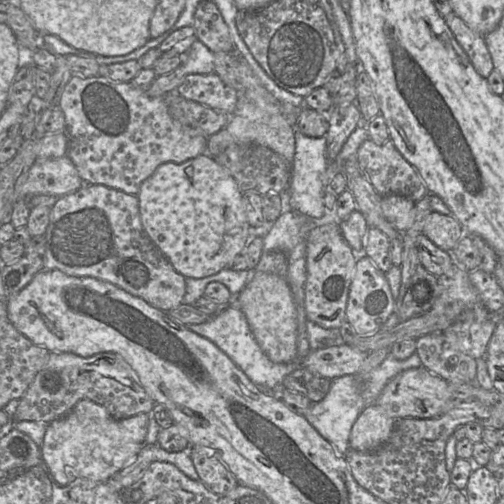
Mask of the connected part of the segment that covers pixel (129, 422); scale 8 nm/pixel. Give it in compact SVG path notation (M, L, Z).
M83 399L64 417L47 425L41 449L42 463L58 485L75 481L107 482L146 445L148 415L115 419L101 405Z

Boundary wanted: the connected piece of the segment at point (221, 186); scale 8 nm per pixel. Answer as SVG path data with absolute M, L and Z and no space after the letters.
M201 154L184 163L167 162L160 165L141 184L137 198L146 234L157 250L185 278L201 279L227 268L242 251L248 238L250 225L245 215L241 191L229 172L208 154Z

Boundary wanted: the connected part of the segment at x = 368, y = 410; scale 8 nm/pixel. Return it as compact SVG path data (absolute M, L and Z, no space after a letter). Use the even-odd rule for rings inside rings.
M378 403L366 407L358 416L352 426L349 445L350 449L357 451L374 451L390 437L396 419L390 417Z

